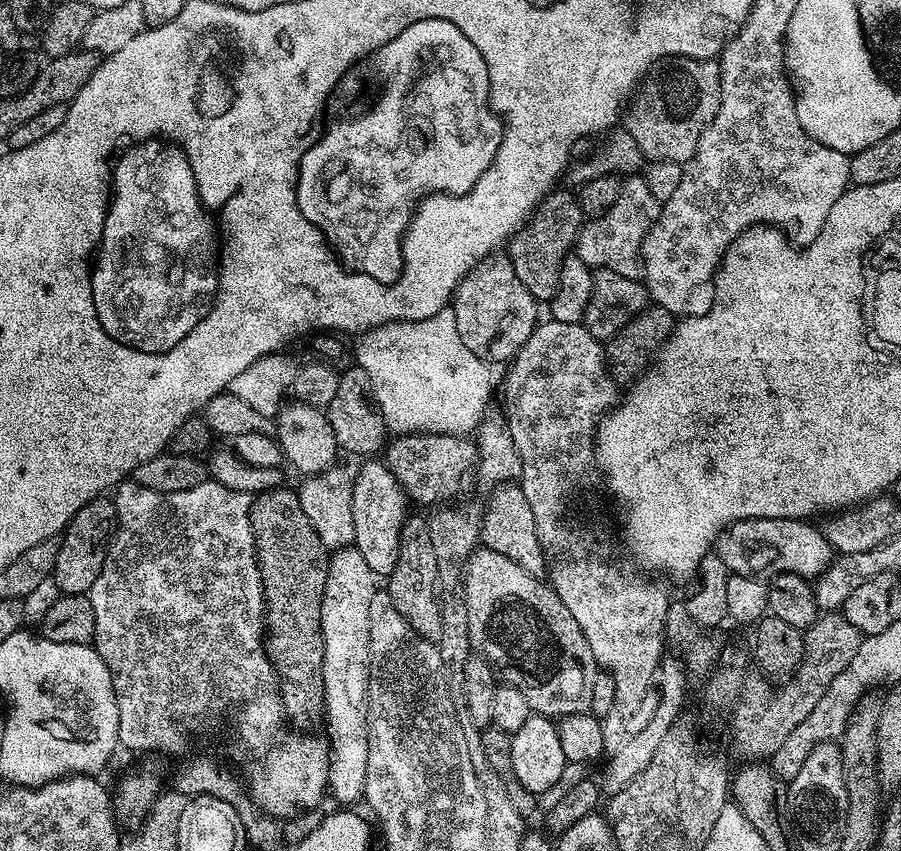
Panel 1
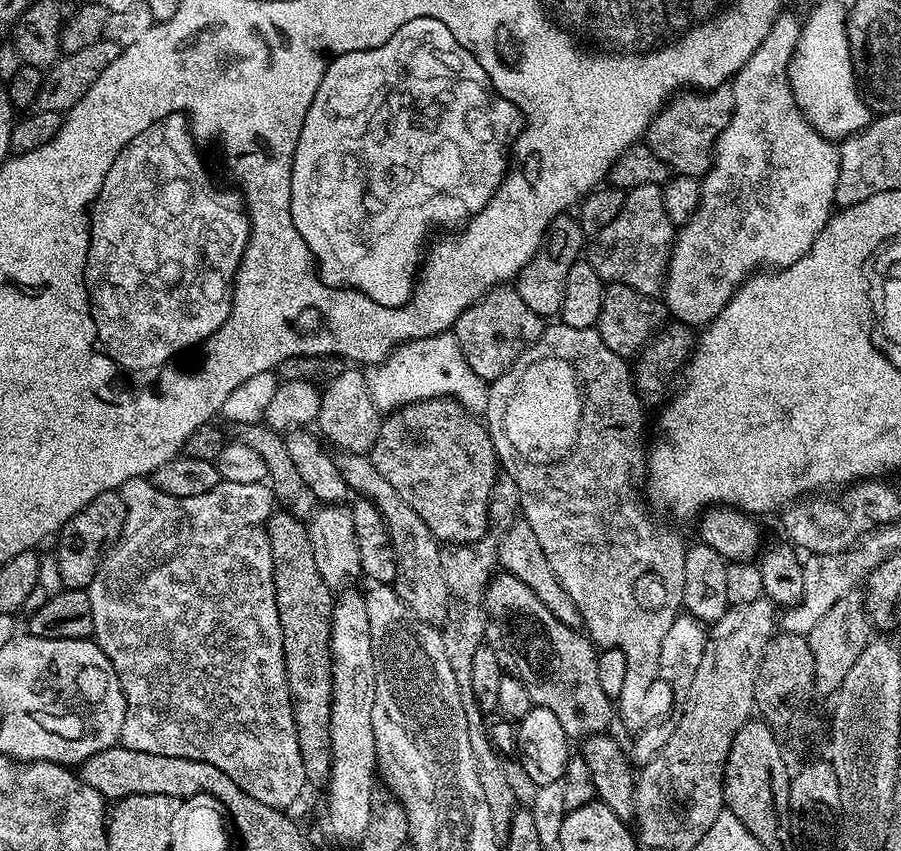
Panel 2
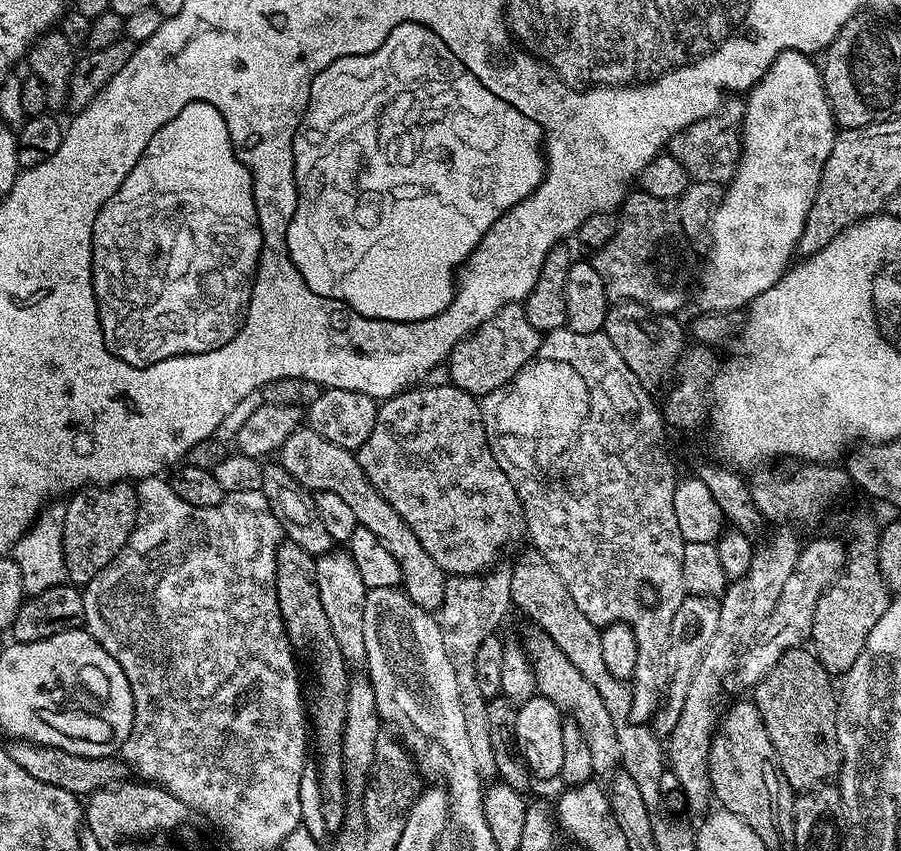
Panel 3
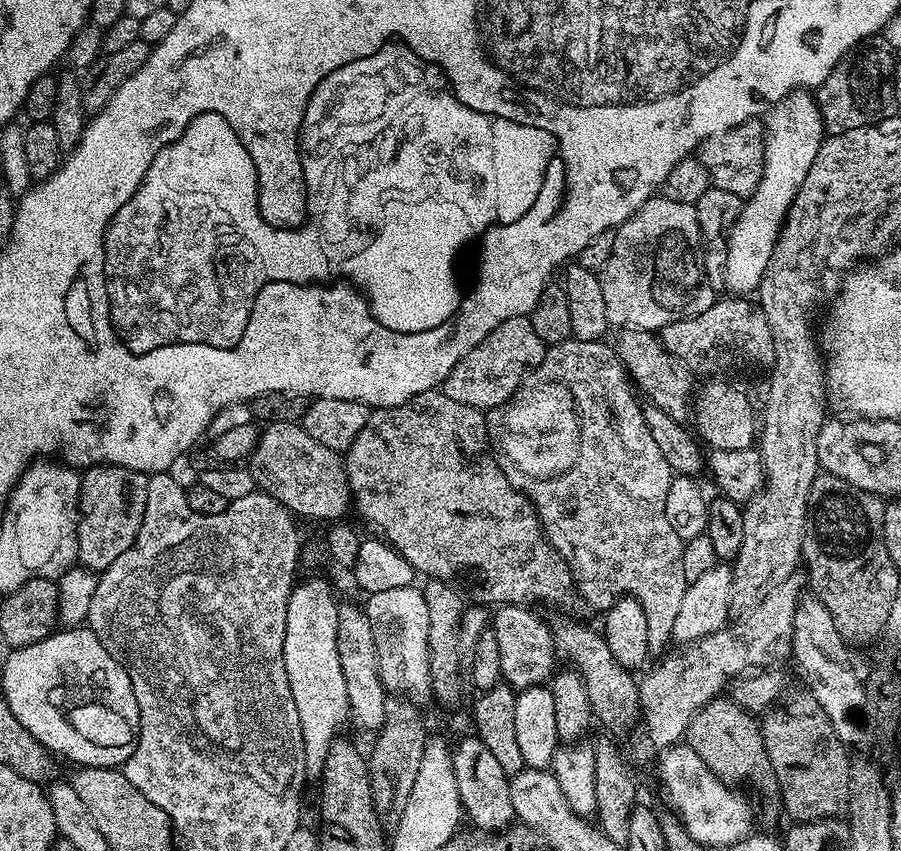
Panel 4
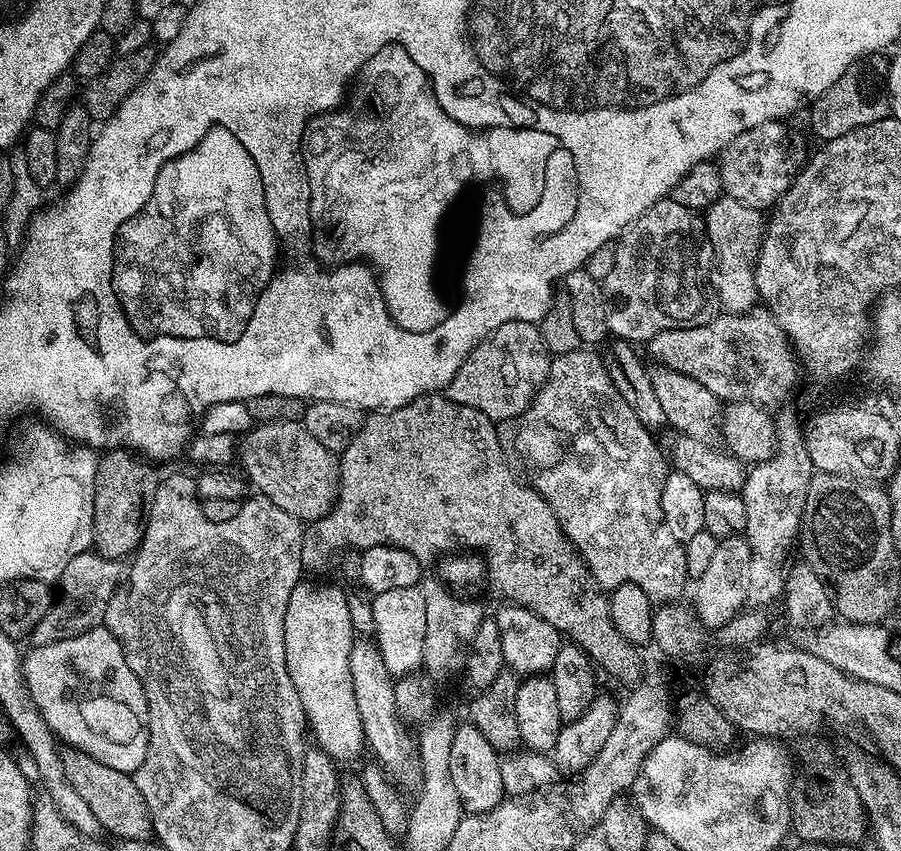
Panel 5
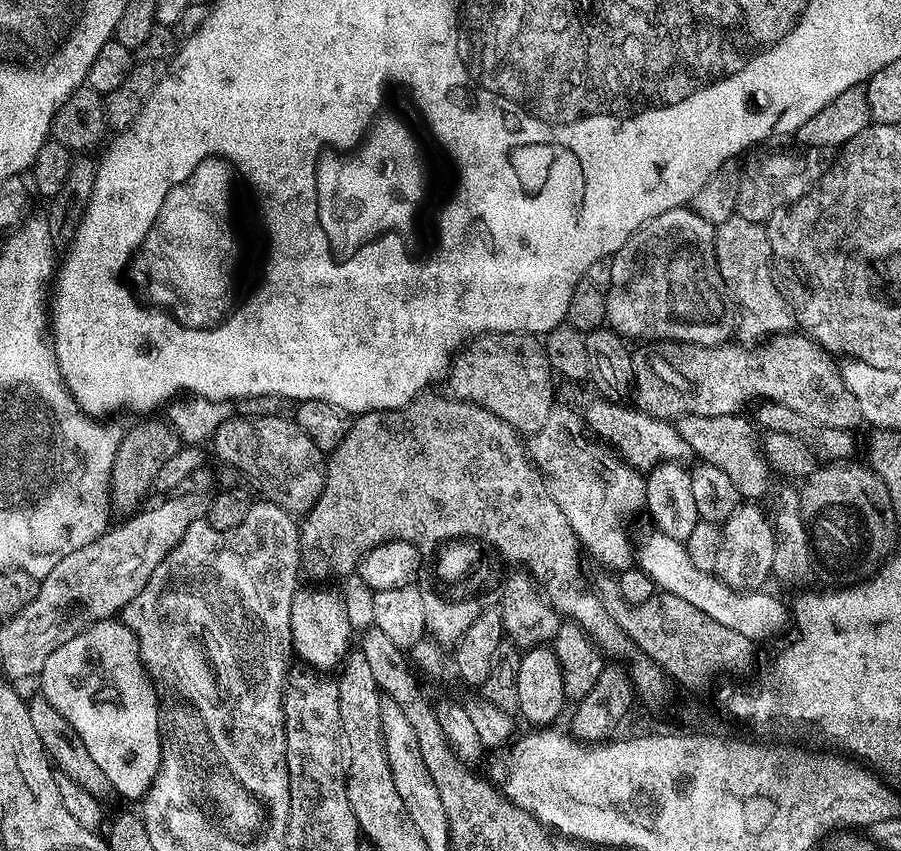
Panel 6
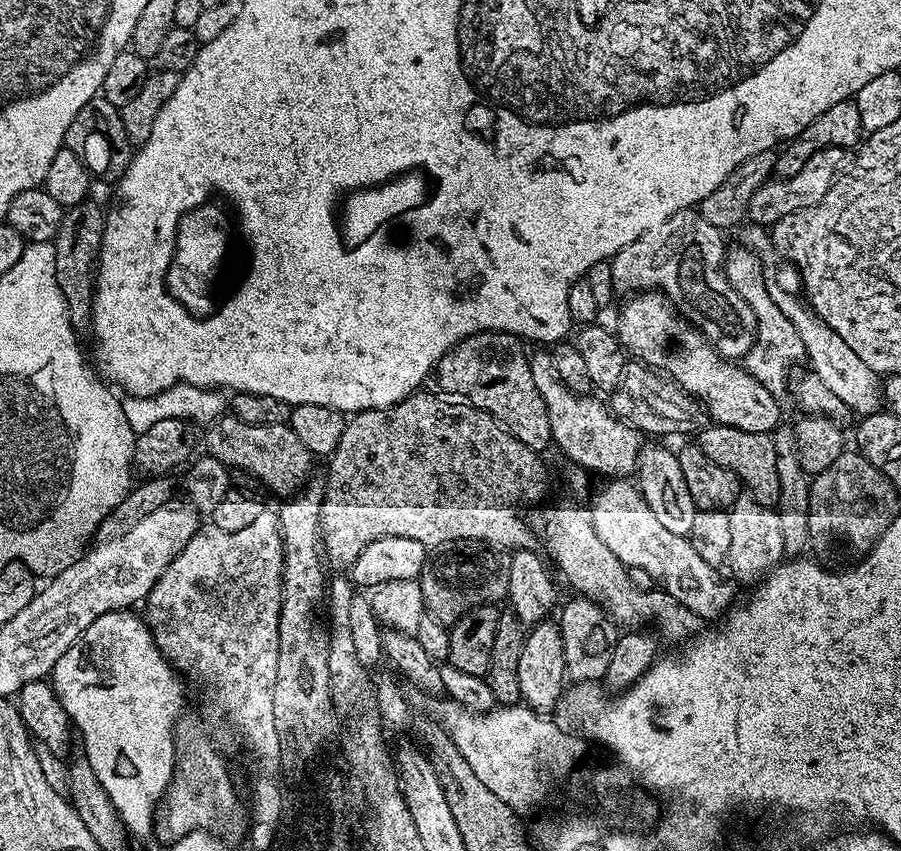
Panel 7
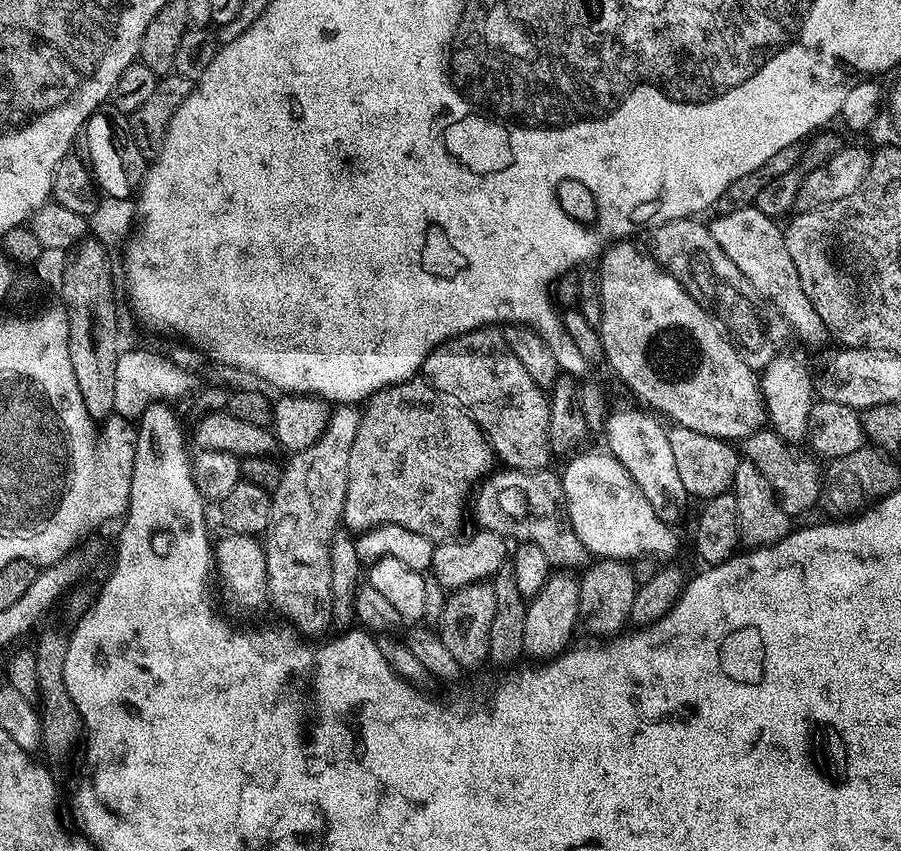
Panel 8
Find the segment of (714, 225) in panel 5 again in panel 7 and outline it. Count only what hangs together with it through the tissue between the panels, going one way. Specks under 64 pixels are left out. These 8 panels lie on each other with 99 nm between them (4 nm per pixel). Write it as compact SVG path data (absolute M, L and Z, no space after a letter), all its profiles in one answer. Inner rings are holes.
M729 247L724 253L724 273L730 286L734 286L736 293L745 299L756 319L756 343L754 345L756 364L749 363L747 365L748 372L755 380L762 382L762 386L766 386L766 390L770 390L770 394L780 398L783 397L783 392L787 388L789 391L790 388L790 382L788 386L788 367L805 359L804 347L802 338L798 338L790 318L786 318L786 314L782 314L782 310L776 305L774 298L770 298L766 268L764 272L764 264L760 260L763 259L751 248Z

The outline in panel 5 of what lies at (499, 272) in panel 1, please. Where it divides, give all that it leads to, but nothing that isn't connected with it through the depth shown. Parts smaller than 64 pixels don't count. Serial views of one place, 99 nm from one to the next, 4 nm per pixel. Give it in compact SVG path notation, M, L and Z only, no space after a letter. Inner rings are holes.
M517 320L506 322L470 350L466 362L462 362L462 366L458 366L458 374L454 374L454 378L448 384L446 395L448 399L458 402L462 406L470 406L474 410L486 414L494 422L512 420L515 416L521 416L531 406L540 385L546 382L549 363L550 354L542 342L542 334L536 324Z

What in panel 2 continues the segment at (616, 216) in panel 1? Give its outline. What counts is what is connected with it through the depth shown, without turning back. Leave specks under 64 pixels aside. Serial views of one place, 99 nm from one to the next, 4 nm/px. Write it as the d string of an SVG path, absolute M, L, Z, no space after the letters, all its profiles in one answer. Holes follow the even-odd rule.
M643 184L625 195L618 218L614 218L610 226L602 226L600 233L591 237L586 248L586 259L608 284L625 284L647 296L656 296L664 287L664 270L673 239L674 221L664 205L663 187L659 184Z

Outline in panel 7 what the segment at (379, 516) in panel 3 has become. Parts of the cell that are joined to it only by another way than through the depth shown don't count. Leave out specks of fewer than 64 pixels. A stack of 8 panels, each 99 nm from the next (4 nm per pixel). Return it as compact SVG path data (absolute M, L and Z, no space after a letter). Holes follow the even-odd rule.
M225 414L219 420L215 420L213 424L207 425L205 434L202 436L202 444L205 444L207 455L218 458L229 469L241 468L250 474L254 474L254 478L260 480L261 485L265 489L268 488L274 495L279 498L291 498L301 491L309 483L308 475L312 472L312 463L314 457L310 450L306 450L306 446L302 446L302 441L298 438L298 434L294 434L294 430L288 424L279 424L278 426L254 426L242 422L236 416Z

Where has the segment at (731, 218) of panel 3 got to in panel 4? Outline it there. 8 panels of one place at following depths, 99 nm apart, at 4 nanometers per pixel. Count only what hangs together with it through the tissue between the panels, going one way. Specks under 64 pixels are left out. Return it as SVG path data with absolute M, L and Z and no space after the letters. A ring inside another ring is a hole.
M797 90L782 98L768 109L763 121L762 178L752 195L743 201L738 218L727 235L724 283L732 294L752 294L759 289L762 278L768 273L768 263L790 206L802 182L806 182L806 174L810 174L810 166L814 166L814 158L818 158L818 150L826 135L820 107L816 105L815 95L808 90Z

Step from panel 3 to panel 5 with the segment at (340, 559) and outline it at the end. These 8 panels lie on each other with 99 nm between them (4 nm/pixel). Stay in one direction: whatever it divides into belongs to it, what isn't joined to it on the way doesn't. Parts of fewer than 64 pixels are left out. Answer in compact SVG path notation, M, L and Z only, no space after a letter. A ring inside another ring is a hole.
M357 639L353 649L350 650L350 673L353 678L358 714L364 727L367 751L372 751L376 755L375 763L383 768L401 789L419 789L424 776L423 764L417 748L417 737L410 731L409 725L400 719L398 706L394 700L396 682L392 672L386 670L379 649L367 639Z

